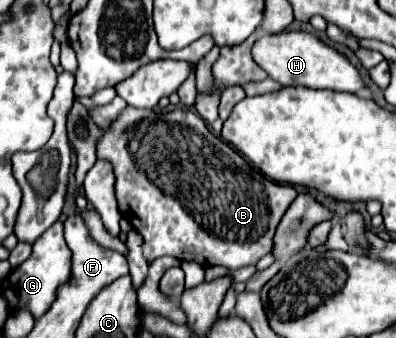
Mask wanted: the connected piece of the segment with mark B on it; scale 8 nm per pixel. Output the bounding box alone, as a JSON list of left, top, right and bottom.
[96,106,298,270]

